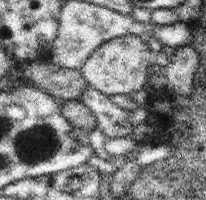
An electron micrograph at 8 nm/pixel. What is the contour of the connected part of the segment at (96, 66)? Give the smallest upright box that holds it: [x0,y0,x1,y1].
[83,35,155,97]

